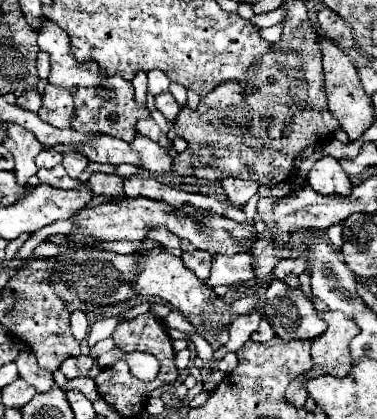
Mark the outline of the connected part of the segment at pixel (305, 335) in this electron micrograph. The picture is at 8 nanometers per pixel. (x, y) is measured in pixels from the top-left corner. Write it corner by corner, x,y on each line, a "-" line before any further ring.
274,279
266,289
266,319
280,339
314,339
326,331
326,321
318,317
312,301
300,291

